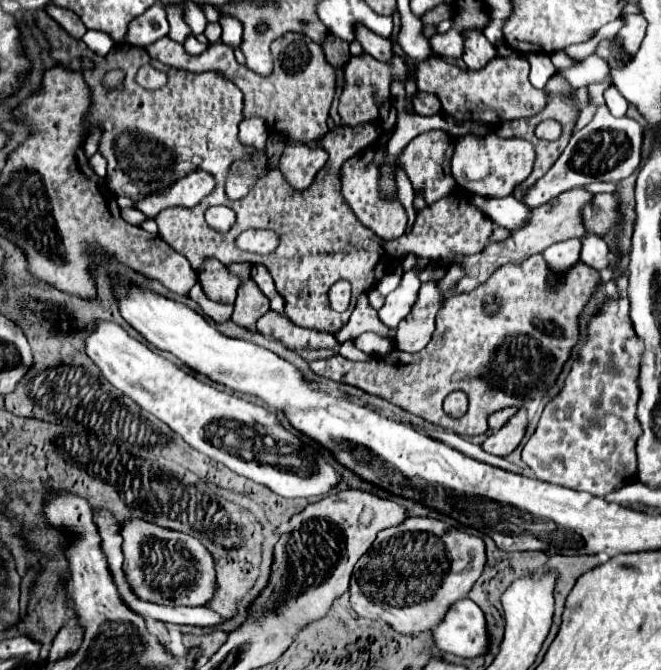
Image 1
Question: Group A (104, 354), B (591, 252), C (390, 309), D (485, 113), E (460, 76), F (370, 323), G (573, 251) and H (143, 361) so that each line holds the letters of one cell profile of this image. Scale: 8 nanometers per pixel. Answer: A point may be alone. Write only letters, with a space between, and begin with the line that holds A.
A H
B
C
D E
F
G

